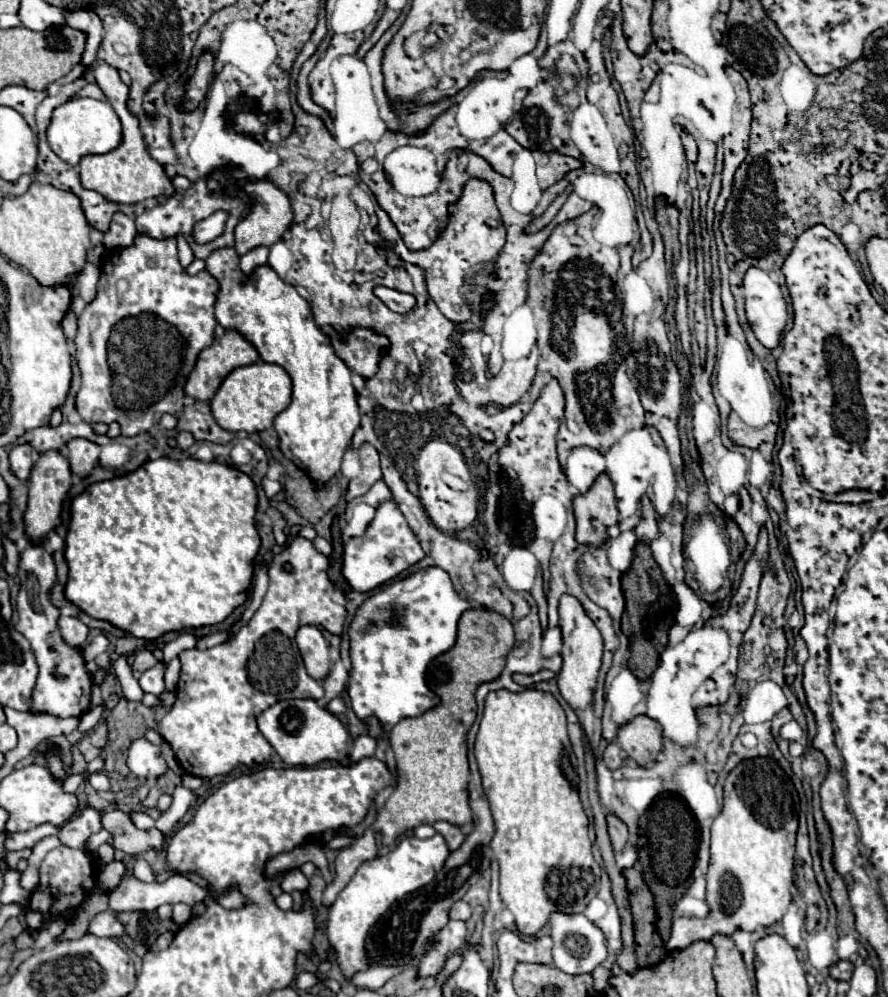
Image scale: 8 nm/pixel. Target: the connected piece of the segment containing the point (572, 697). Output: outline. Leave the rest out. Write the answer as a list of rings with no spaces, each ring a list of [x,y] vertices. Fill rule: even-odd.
[[[563,595],[559,603],[559,617],[561,617],[559,625],[563,633],[563,653],[561,653],[563,669],[557,675],[557,687],[561,697],[569,703],[569,707],[573,707],[575,711],[583,711],[593,699],[595,679],[603,655],[603,639],[599,635],[599,629],[595,627],[595,623],[591,623],[591,619],[585,615],[581,603],[575,597]]]

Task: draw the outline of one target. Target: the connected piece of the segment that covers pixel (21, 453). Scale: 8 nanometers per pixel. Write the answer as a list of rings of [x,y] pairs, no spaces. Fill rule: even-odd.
[[[27,443],[25,445],[15,445],[11,449],[11,453],[9,453],[9,461],[11,461],[9,471],[17,479],[27,481],[29,479],[29,473],[31,473],[31,467],[37,461],[37,455],[35,455],[35,451],[31,451],[31,447],[27,447]]]

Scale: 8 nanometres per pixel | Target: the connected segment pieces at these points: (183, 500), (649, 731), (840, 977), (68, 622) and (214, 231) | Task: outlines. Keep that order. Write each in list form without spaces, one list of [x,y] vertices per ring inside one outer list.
[[[159,457],[155,461],[147,461],[143,467],[139,467],[137,471],[129,475],[93,483],[89,491],[79,495],[71,505],[71,523],[69,523],[69,531],[65,537],[65,559],[69,565],[69,581],[65,585],[65,597],[73,605],[77,605],[81,611],[85,611],[89,617],[109,621],[113,627],[125,633],[131,633],[133,637],[147,639],[147,641],[155,641],[157,637],[169,631],[217,625],[225,621],[239,605],[247,601],[247,589],[253,577],[253,561],[261,547],[261,539],[255,527],[255,511],[257,511],[255,483],[247,475],[243,475],[239,469],[227,467],[225,463],[219,463],[219,461],[203,463],[193,457],[187,457],[181,461]]]
[[[637,715],[633,721],[619,727],[617,741],[631,759],[639,765],[647,765],[653,763],[663,749],[663,729],[647,715]]]
[[[837,961],[831,969],[829,975],[837,981],[849,981],[853,975],[853,963],[851,961]]]
[[[61,615],[59,617],[59,627],[61,627],[61,635],[69,645],[83,645],[87,639],[87,625],[83,625],[77,617],[67,617]]]
[[[217,211],[211,217],[197,222],[193,230],[195,241],[199,244],[205,244],[215,239],[215,237],[219,237],[223,233],[225,219],[227,219],[227,213],[225,211]]]

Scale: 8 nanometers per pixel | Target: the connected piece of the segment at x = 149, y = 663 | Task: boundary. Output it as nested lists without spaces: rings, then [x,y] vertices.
[[[147,649],[137,651],[137,653],[135,653],[135,661],[133,661],[133,675],[135,675],[135,679],[139,679],[147,669],[155,667],[157,663],[159,663],[159,661],[153,657],[151,651],[147,651]]]

